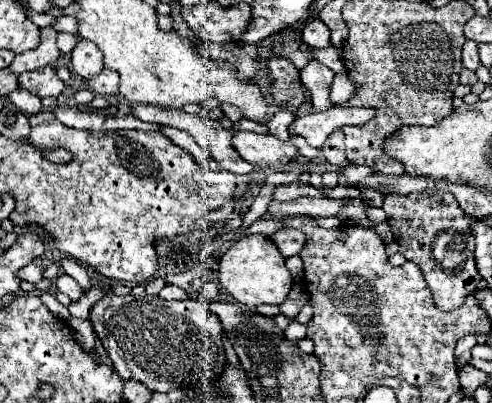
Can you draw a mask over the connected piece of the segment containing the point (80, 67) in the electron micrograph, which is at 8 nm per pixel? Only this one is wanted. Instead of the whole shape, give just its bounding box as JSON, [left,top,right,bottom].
[71,40,103,80]

